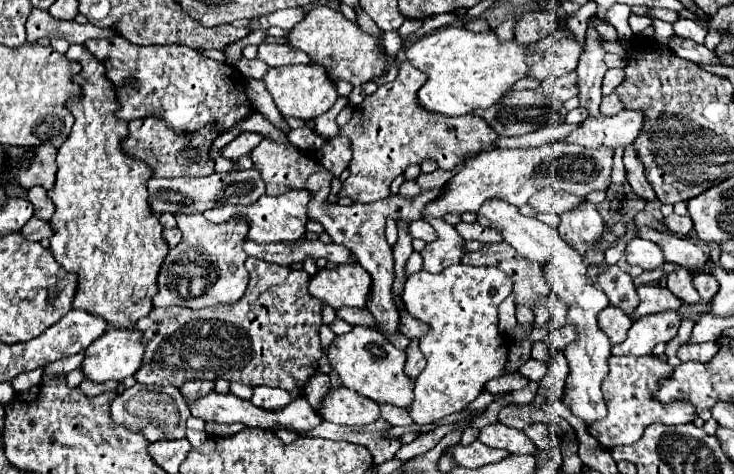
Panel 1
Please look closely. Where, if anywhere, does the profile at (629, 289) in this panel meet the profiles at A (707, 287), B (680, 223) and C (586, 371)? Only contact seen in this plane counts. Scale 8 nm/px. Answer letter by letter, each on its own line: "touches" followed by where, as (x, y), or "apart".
A: apart
B: apart
C: touches (604, 293)

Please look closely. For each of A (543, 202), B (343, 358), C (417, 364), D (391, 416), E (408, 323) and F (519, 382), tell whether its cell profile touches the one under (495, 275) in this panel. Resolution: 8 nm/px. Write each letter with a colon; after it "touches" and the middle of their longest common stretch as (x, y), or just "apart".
A: apart
B: touches (413, 393)
C: touches (423, 356)
D: touches (410, 416)
E: touches (419, 320)
F: touches (491, 379)

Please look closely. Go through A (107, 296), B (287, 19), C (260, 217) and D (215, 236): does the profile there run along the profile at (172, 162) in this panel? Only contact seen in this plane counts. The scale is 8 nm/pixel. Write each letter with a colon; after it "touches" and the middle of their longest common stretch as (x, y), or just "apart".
A: touches (135, 156)
B: apart
C: apart
D: apart

